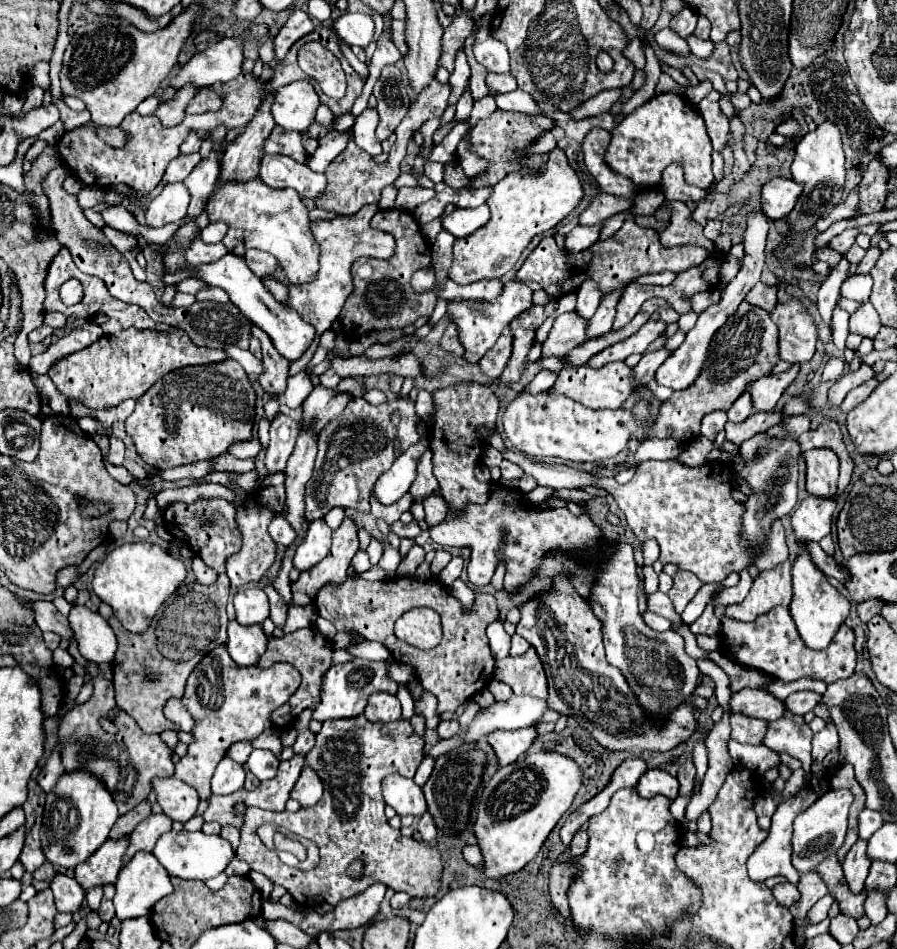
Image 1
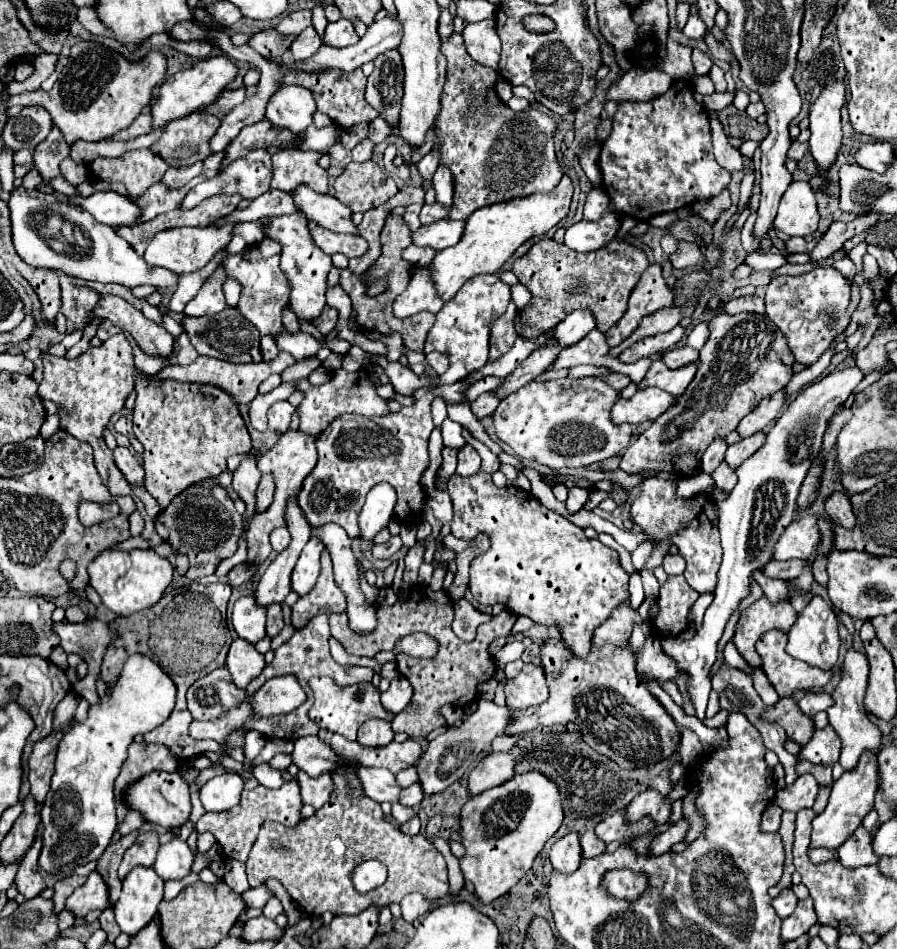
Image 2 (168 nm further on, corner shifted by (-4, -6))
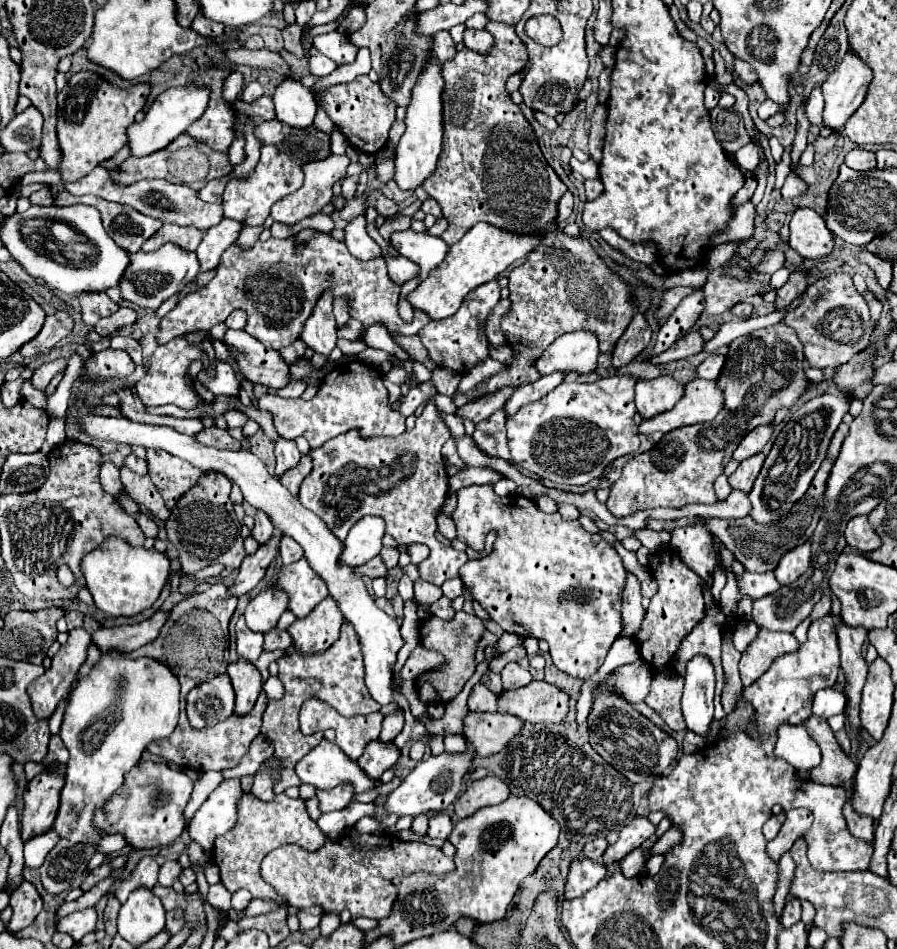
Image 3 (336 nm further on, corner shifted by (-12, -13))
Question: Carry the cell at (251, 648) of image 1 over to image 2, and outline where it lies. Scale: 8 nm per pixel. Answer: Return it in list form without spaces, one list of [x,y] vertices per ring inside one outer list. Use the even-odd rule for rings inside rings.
[[[234,639],[228,651],[226,667],[230,669],[232,679],[238,687],[246,687],[256,675],[262,673],[264,665],[264,655],[258,653],[252,643],[246,643],[244,639]]]

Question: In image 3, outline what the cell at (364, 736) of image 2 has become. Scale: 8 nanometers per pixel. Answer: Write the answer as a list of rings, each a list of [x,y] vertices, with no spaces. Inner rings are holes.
[[[374,740],[366,746],[364,754],[358,758],[358,766],[368,778],[380,780],[380,776],[396,764],[398,756],[400,752],[394,744],[382,744],[380,740]]]

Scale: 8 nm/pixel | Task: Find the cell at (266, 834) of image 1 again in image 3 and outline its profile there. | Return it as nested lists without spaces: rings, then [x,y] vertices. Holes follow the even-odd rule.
[[[244,794],[244,796],[240,798],[238,808],[240,808],[240,810],[238,810],[238,822],[234,824],[234,828],[232,828],[230,832],[218,836],[216,842],[214,842],[214,858],[212,858],[212,860],[214,860],[214,864],[216,864],[218,870],[220,870],[220,880],[222,880],[224,888],[226,888],[228,892],[236,892],[236,890],[240,890],[240,888],[246,888],[246,890],[252,892],[252,898],[272,900],[272,902],[276,902],[276,904],[286,904],[286,898],[280,898],[278,892],[276,892],[270,884],[266,884],[266,882],[262,880],[262,876],[260,876],[262,858],[264,858],[270,850],[276,850],[276,848],[282,846],[282,844],[298,844],[298,846],[302,846],[302,848],[306,848],[306,850],[320,850],[320,848],[324,846],[324,842],[326,842],[326,836],[322,834],[322,830],[318,828],[318,824],[308,816],[306,804],[304,804],[302,798],[292,800],[292,798],[288,798],[286,794],[278,794],[278,796],[276,796],[274,800],[270,800],[270,802],[262,802],[262,800],[258,800],[256,796],[252,796],[252,794]]]

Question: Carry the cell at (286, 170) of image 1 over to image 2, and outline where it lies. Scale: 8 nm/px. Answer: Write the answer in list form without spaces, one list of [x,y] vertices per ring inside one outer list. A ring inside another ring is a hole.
[[[298,187],[292,195],[298,209],[302,209],[308,219],[318,225],[334,231],[334,233],[356,233],[356,225],[352,225],[352,211],[340,203],[334,195],[318,195],[318,191],[310,191],[310,187]]]

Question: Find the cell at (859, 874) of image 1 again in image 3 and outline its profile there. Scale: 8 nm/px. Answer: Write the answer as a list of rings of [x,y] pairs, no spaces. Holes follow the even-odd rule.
[[[850,792],[846,796],[846,804],[844,804],[844,818],[848,822],[848,830],[852,836],[862,838],[866,842],[874,840],[874,826],[872,826],[872,818],[862,818],[862,814],[854,814],[854,808],[850,806]]]

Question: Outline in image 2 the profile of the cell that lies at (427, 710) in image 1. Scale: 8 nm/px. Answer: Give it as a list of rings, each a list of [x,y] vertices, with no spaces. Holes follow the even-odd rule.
[[[312,677],[310,687],[314,691],[314,705],[310,709],[310,719],[332,733],[344,735],[346,739],[356,739],[358,727],[366,719],[378,717],[378,719],[392,721],[392,717],[396,717],[394,713],[384,709],[382,701],[380,701],[380,689],[374,687],[372,681],[370,683],[354,683],[350,687],[338,687],[338,683],[334,683],[334,679],[330,679],[330,677]]]

